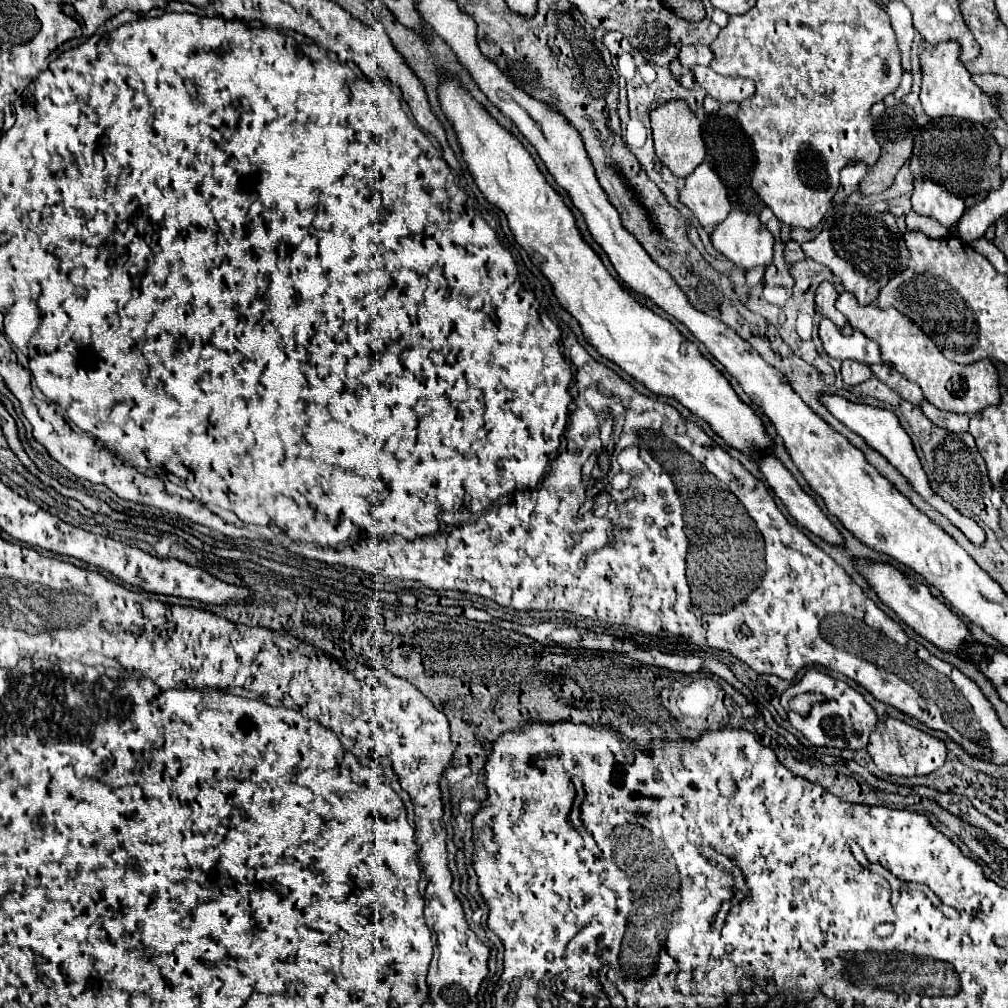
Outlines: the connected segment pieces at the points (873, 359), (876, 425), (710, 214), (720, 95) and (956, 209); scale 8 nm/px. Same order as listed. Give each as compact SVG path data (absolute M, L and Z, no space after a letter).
M822 319L818 333L824 343L824 351L838 361L856 359L856 361L862 361L868 365L882 363L878 345L874 341L870 341L864 333L852 329L850 325L836 327L832 321Z
M820 395L820 403L822 403L838 421L842 421L850 431L854 431L856 435L860 435L874 451L878 451L882 457L886 457L886 459L906 477L906 481L914 487L914 491L916 491L926 503L930 503L934 509L938 509L952 525L956 525L972 543L976 543L976 545L982 545L982 543L984 543L986 535L984 535L984 531L980 529L980 525L978 525L974 519L970 519L970 517L958 513L950 503L946 503L942 497L938 497L938 495L932 491L932 487L930 487L930 483L928 483L928 477L926 477L926 473L924 473L924 469L922 469L922 465L920 465L920 459L918 459L916 451L914 451L912 439L910 439L908 433L902 429L898 417L896 417L892 411L882 409L882 407L870 407L870 405L862 405L862 403L852 403L852 401L848 401L848 399L840 397L840 395Z
M710 163L698 165L696 171L686 177L684 189L680 191L680 201L698 217L700 225L708 231L726 219L732 209L728 189L720 181L718 173L710 167Z
M694 67L692 69L696 81L712 95L714 99L728 103L728 101L746 101L754 95L754 81L750 79L740 79L740 77L724 77L714 73L710 67Z
M916 179L914 181L914 195L912 195L912 207L916 213L934 217L944 227L952 227L958 217L964 213L964 201L960 197L954 197L946 189L942 189L934 181Z

